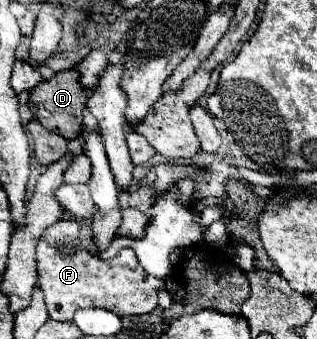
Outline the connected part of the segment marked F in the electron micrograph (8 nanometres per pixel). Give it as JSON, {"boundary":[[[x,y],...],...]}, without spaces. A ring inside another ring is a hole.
{"boundary":[[[59,219],[43,231],[37,247],[37,275],[39,287],[45,293],[45,303],[51,319],[73,321],[79,309],[107,309],[119,317],[145,315],[157,307],[157,289],[163,285],[161,279],[151,277],[137,261],[133,249],[125,247],[111,261],[93,259],[87,249],[81,249],[79,223]]]}

